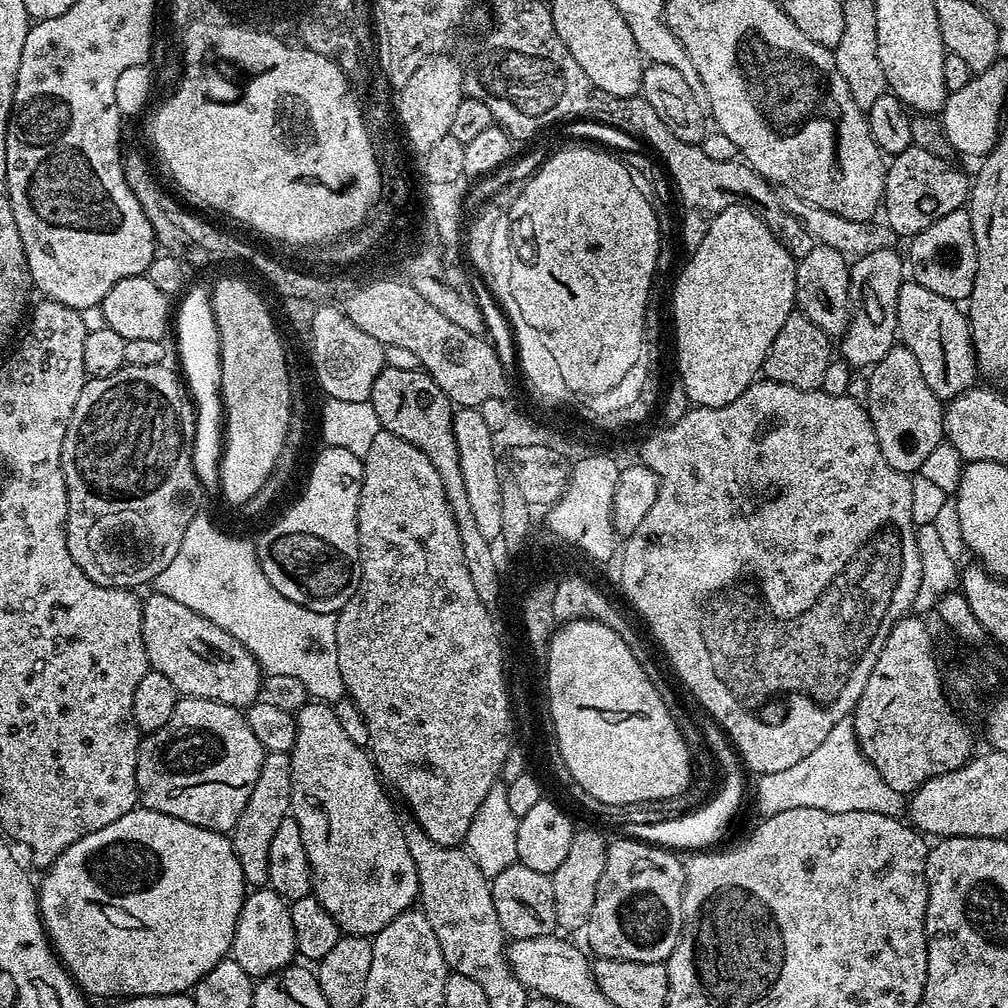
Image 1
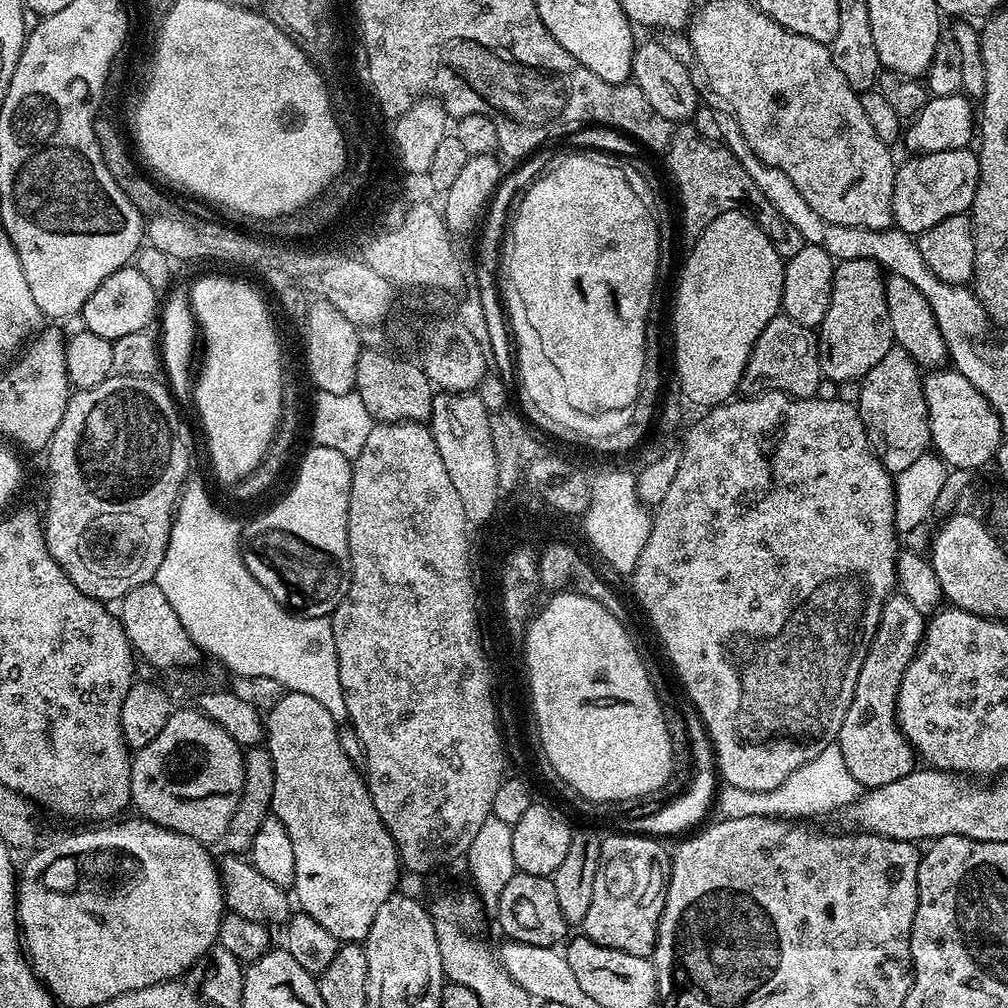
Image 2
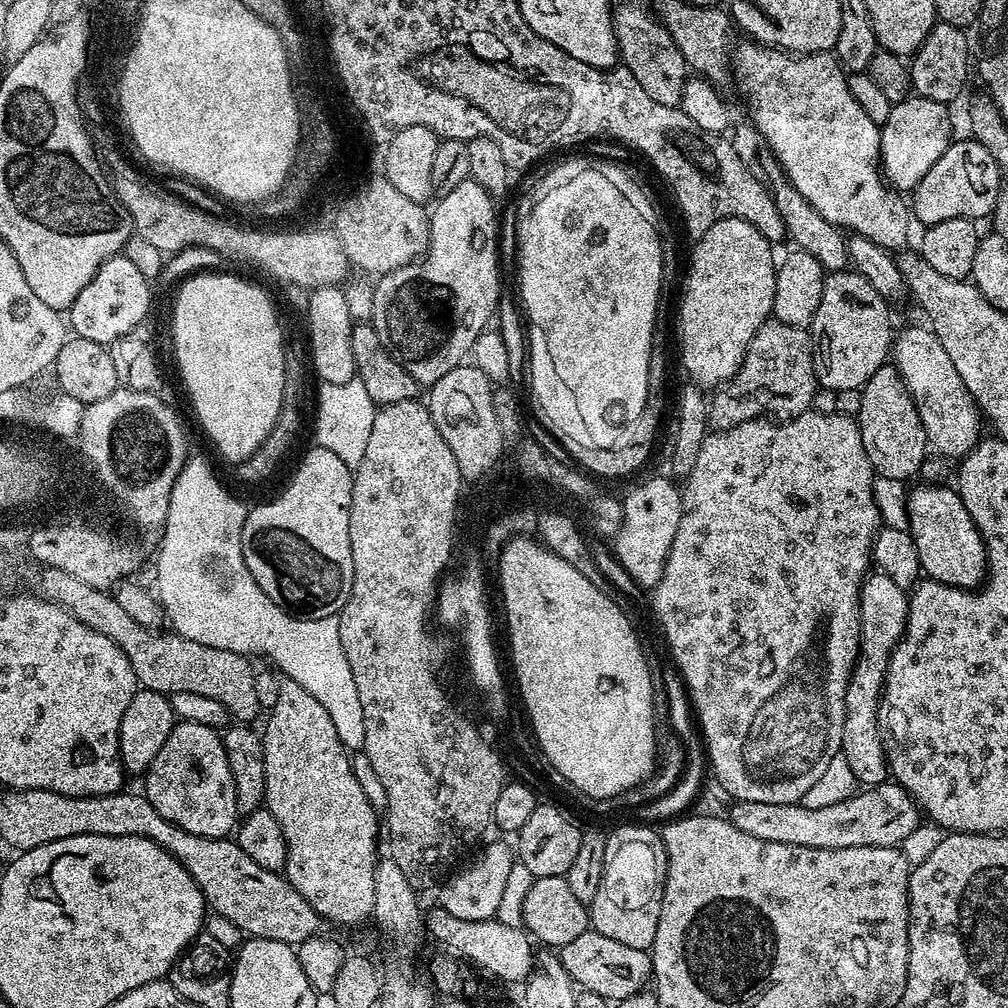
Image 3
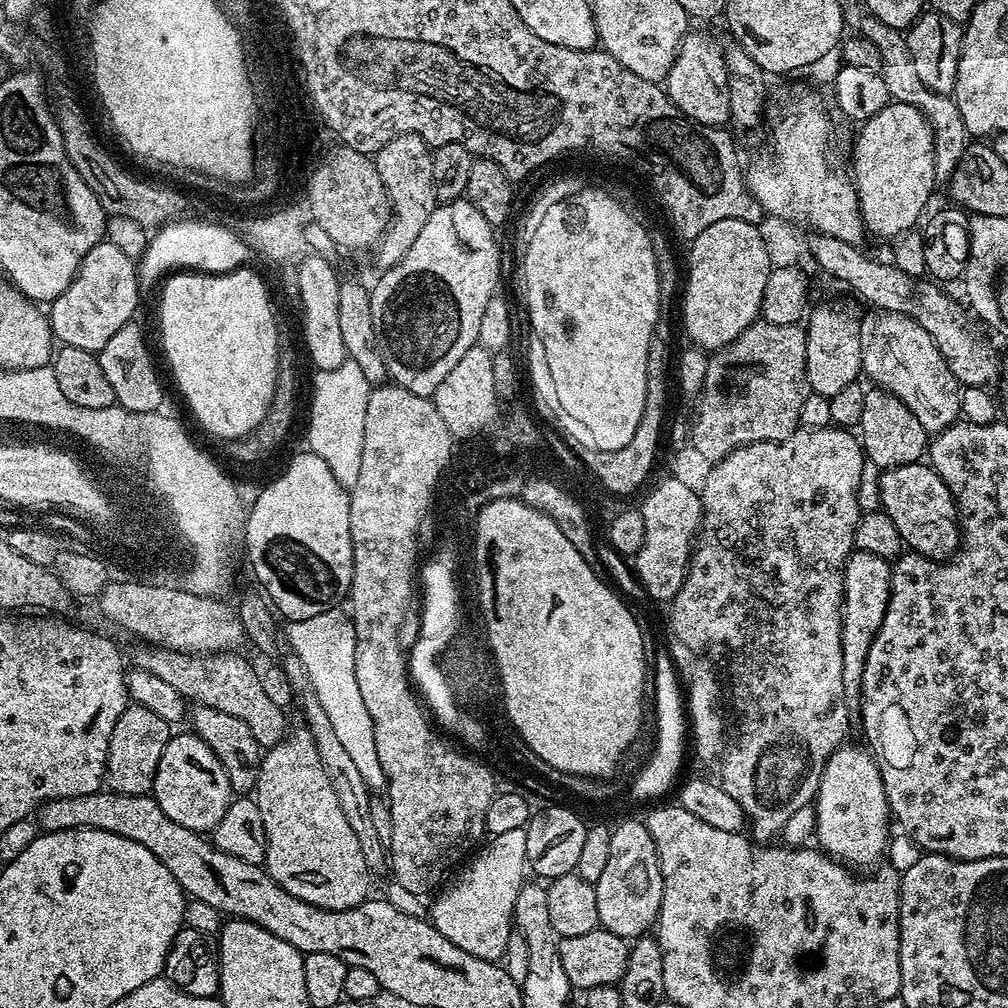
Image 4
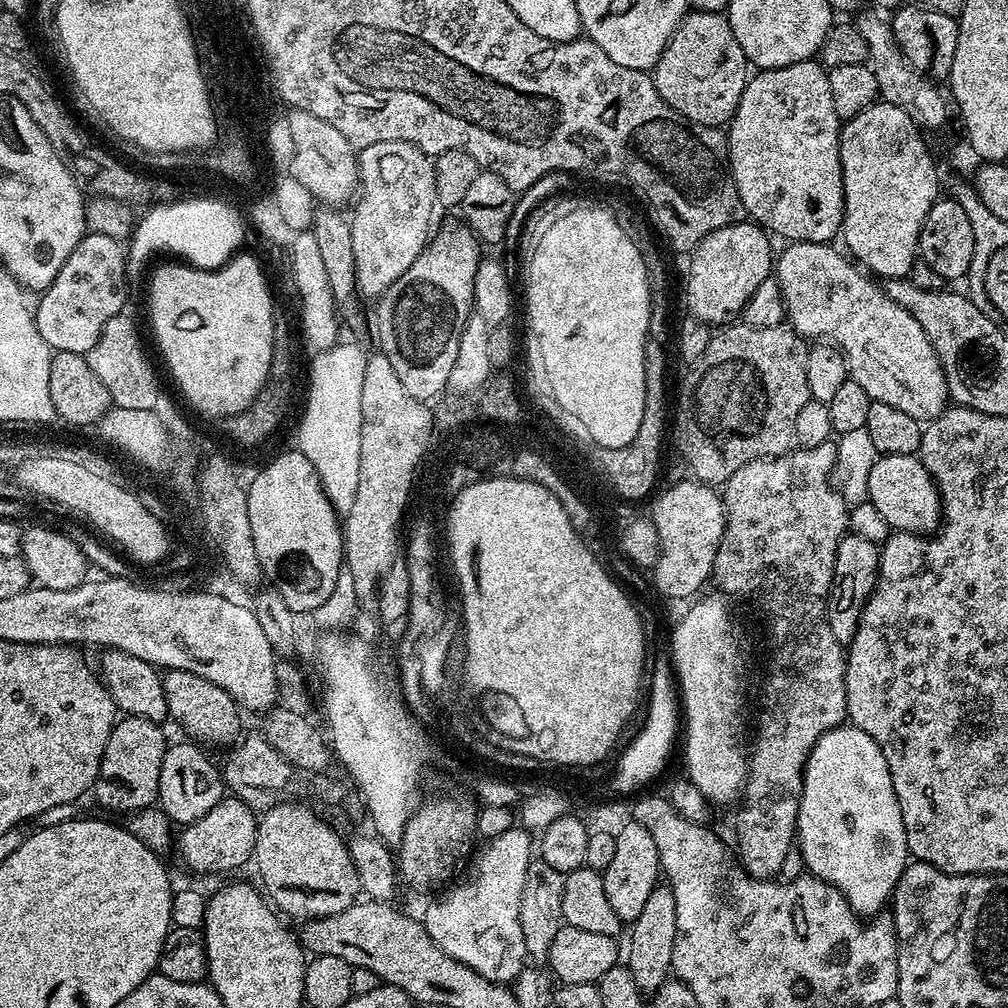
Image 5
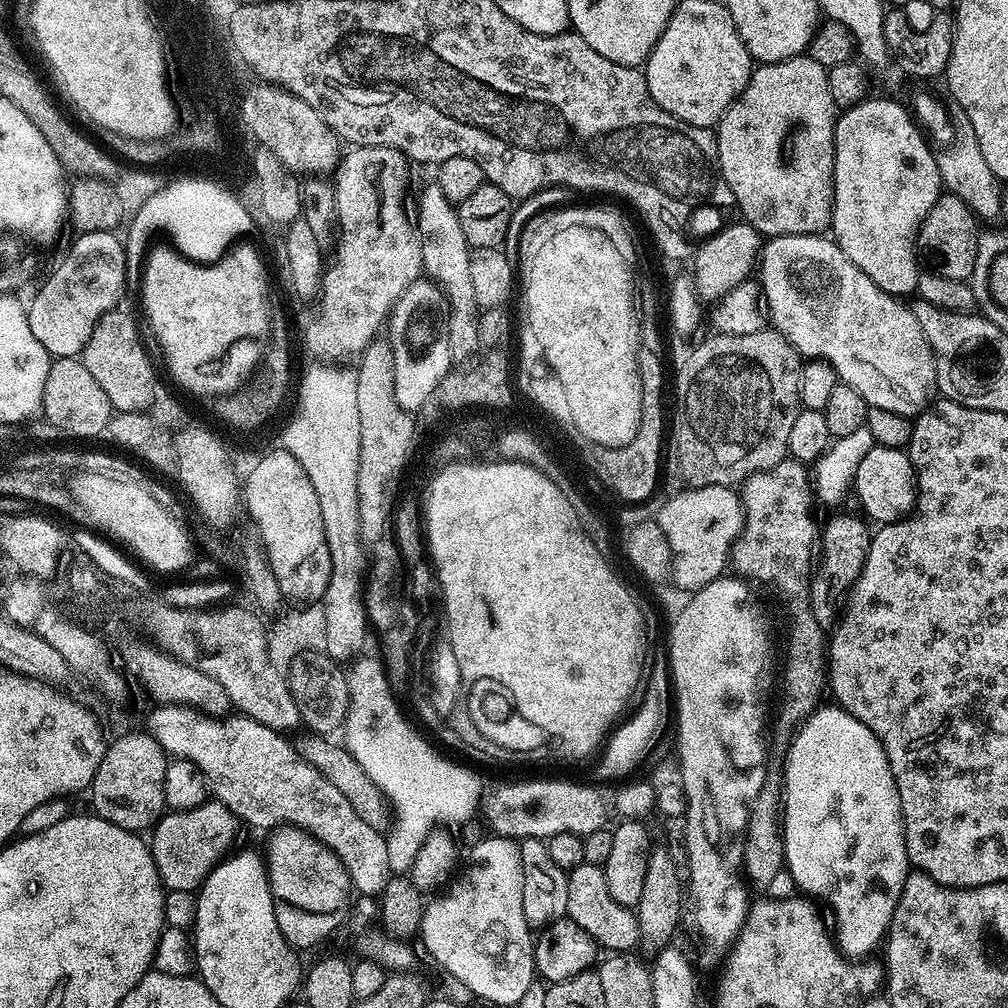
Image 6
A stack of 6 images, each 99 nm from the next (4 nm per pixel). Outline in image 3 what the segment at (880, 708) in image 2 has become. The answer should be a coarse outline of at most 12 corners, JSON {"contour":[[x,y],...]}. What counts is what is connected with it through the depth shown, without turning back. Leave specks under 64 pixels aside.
{"contour":[[860,586],[860,652],[838,748],[856,781],[890,776],[878,709],[908,621],[906,589]]}

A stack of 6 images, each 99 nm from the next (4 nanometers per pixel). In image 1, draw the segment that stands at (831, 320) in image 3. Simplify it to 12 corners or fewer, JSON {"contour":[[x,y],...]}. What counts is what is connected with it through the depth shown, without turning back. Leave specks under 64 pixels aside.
{"contour":[[895,247],[848,269],[852,311],[838,352],[871,369],[897,347],[906,260]]}

